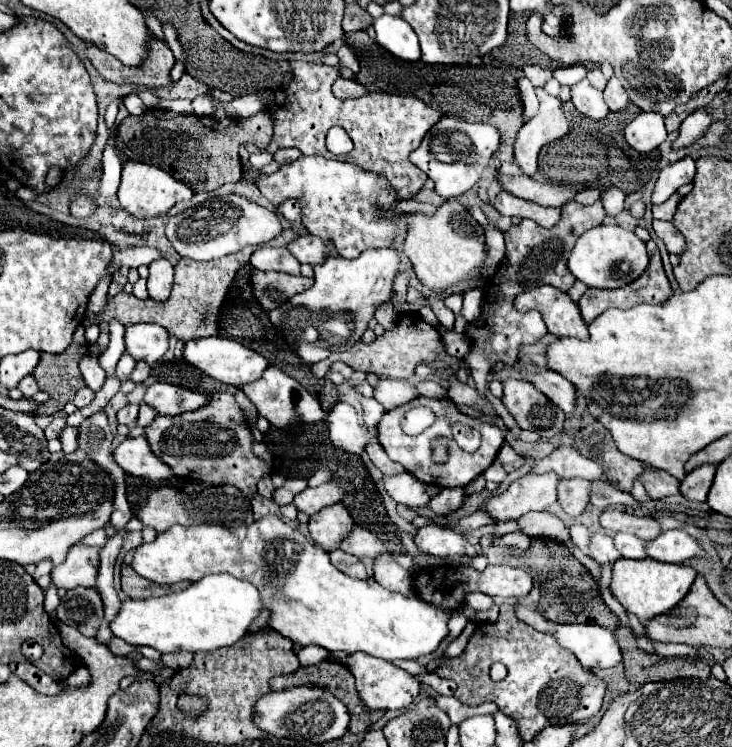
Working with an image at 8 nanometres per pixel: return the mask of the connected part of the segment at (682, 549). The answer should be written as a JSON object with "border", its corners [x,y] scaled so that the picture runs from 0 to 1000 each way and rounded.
{"border":[[[903,711],[895,722],[884,724],[884,746],[895,751],[930,754],[952,743],[963,743],[963,738],[936,711]]]}

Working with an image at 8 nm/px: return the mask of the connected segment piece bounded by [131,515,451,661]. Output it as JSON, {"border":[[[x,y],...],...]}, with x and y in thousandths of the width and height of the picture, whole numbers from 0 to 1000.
{"border":[[[365,689],[357,697],[343,700],[340,705],[324,708],[307,708],[302,703],[239,703],[231,711],[217,714],[209,727],[195,727],[193,732],[187,732],[179,756],[193,772],[217,783],[272,778],[286,767],[313,767],[324,775],[335,775],[354,788],[359,813],[367,815],[367,839],[398,855],[400,861],[411,866],[436,863],[447,871],[493,871],[526,885],[572,882],[575,877],[592,874],[611,853],[611,831],[616,826],[613,818],[605,818],[589,807],[581,807],[570,799],[553,799],[520,786],[510,772],[474,772],[449,751],[447,738],[425,727],[417,716],[411,716],[406,708],[398,708],[376,689]]]}

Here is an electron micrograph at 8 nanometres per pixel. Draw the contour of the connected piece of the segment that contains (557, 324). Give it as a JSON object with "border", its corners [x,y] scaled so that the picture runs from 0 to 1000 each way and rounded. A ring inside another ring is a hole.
{"border":[[[739,382],[723,392],[709,395],[704,400],[704,411],[709,416],[736,416],[750,446],[755,446],[758,451],[805,451],[802,432],[796,430],[788,406],[755,382]]]}

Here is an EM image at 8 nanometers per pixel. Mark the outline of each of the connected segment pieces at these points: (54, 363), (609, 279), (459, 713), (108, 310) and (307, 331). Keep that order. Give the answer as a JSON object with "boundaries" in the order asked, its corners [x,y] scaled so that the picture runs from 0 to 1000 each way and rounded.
{"boundaries":[[[[105,438],[102,440],[102,448],[100,448],[100,456],[97,462],[92,465],[89,473],[81,473],[81,475],[67,475],[64,471],[56,471],[53,489],[45,494],[48,499],[48,507],[51,507],[51,515],[56,523],[67,526],[67,537],[61,537],[51,550],[48,556],[70,556],[75,550],[83,550],[94,537],[100,537],[102,526],[116,518],[116,510],[111,505],[111,497],[108,497],[108,483],[122,473],[122,459],[116,454],[116,438]]],[[[816,301],[805,307],[791,323],[786,325],[775,357],[791,376],[802,384],[821,384],[821,387],[843,387],[854,384],[870,371],[881,365],[887,355],[887,341],[881,325],[865,312],[846,301]]],[[[608,930],[597,933],[597,941],[600,941],[600,946],[613,957],[613,963],[616,963],[619,971],[627,971],[627,968],[633,968],[635,963],[649,960],[649,957],[676,954],[676,952],[679,952],[679,946],[676,946],[673,941],[660,941],[660,944],[641,946],[641,944],[635,944],[635,941],[624,938],[622,933],[608,933]]],[[[343,328],[343,331],[329,333],[327,339],[316,339],[302,347],[291,347],[291,349],[266,349],[266,347],[250,344],[239,355],[239,379],[236,379],[234,398],[228,403],[223,403],[223,406],[212,406],[206,400],[193,403],[184,395],[163,392],[146,403],[141,419],[135,419],[135,422],[122,419],[122,424],[130,424],[135,432],[138,432],[138,427],[152,430],[157,424],[168,435],[179,435],[179,432],[190,432],[190,430],[214,430],[220,438],[234,443],[250,459],[255,454],[275,451],[275,448],[296,448],[296,438],[299,438],[296,430],[299,430],[299,416],[305,408],[305,400],[321,373],[321,365],[327,363],[329,355],[335,355],[340,349],[340,344],[348,333],[351,331]]],[[[507,333],[485,347],[447,344],[428,357],[430,382],[367,416],[367,427],[414,486],[441,483],[452,473],[480,467],[504,438],[512,414],[520,406],[534,406],[534,379],[542,357],[545,339],[540,333]]]]}

